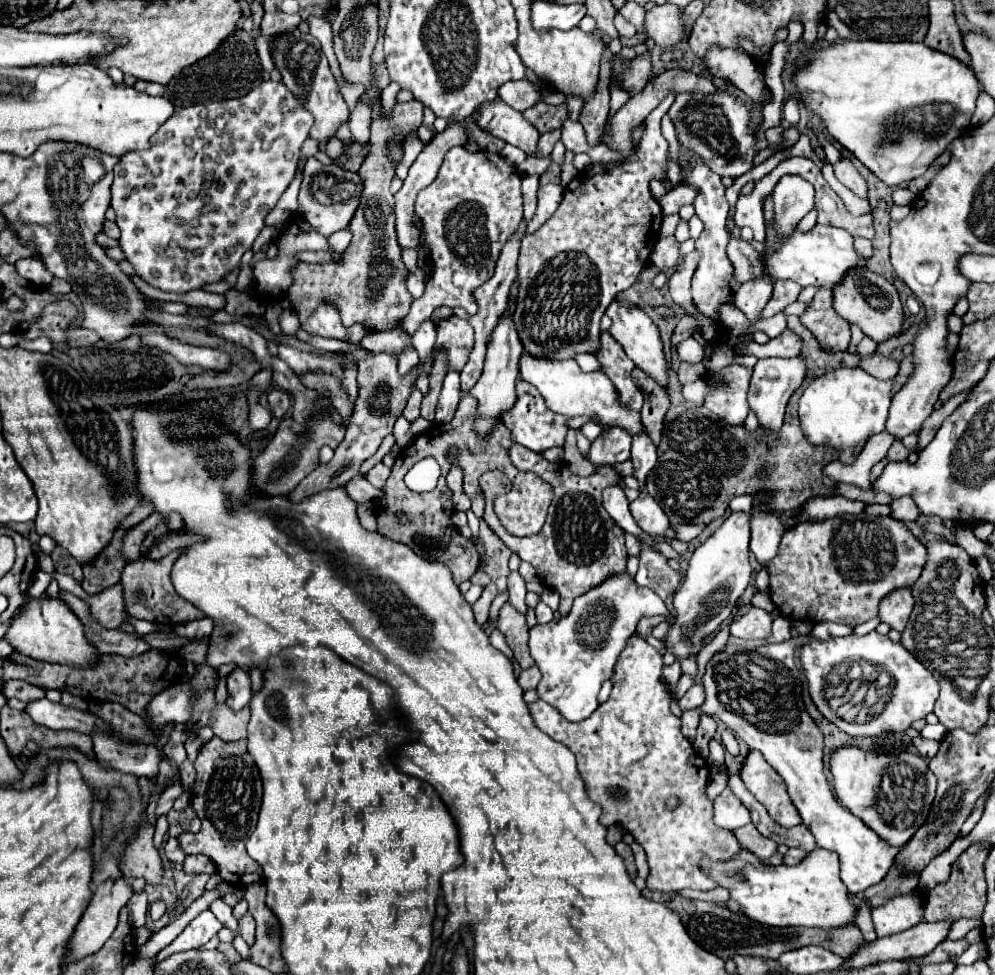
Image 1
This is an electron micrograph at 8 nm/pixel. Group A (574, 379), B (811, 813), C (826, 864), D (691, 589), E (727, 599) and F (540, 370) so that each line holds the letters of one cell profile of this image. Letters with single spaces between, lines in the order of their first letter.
A F
B
C
D E

